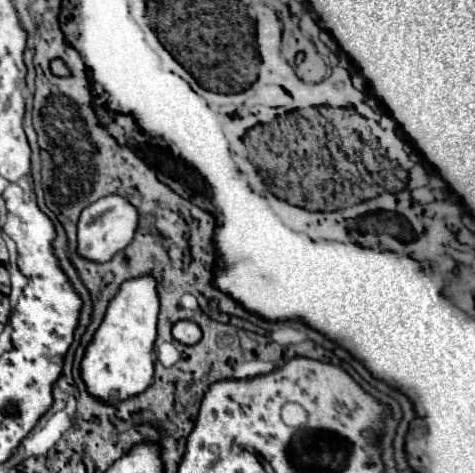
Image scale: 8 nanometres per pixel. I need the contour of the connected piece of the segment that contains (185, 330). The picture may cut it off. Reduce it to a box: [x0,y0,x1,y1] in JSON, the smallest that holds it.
[171,321,201,345]

